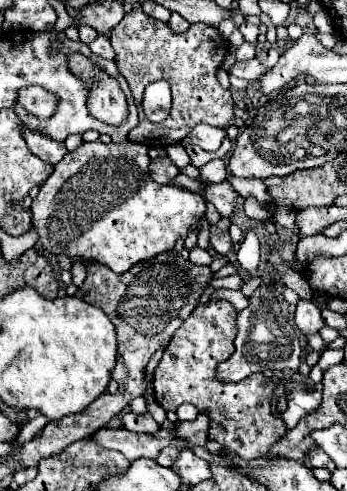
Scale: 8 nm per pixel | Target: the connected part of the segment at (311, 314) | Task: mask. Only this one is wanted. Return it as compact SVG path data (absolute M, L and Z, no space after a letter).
M299 300L295 310L295 322L303 334L319 332L319 328L325 326L319 308L311 300Z

